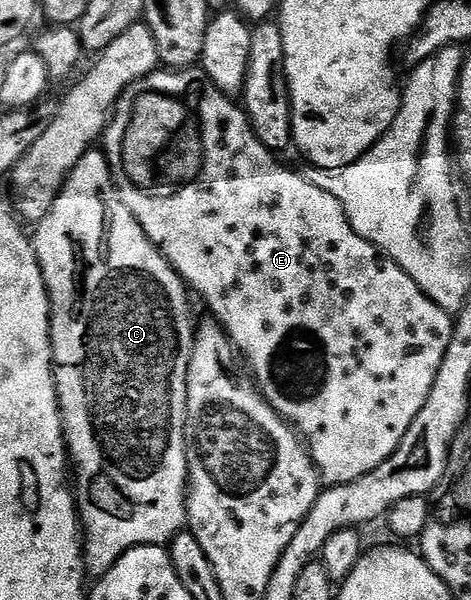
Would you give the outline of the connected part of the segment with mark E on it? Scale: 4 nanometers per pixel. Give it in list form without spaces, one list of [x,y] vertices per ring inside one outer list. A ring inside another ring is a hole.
[[[159,68],[146,78],[140,79],[138,82],[132,83],[118,99],[113,111],[112,117],[108,122],[108,129],[104,134],[104,153],[110,161],[110,174],[114,177],[114,187],[118,189],[118,196],[128,208],[128,212],[132,212],[132,216],[136,216],[136,220],[140,224],[140,228],[150,237],[152,244],[162,251],[165,258],[172,264],[172,268],[178,271],[178,275],[182,277],[183,282],[195,295],[206,301],[206,306],[211,310],[213,317],[219,326],[226,331],[234,347],[237,348],[239,355],[248,363],[249,369],[252,371],[252,377],[258,383],[258,389],[268,400],[268,404],[272,407],[280,417],[286,419],[299,435],[304,439],[314,461],[314,467],[318,469],[318,477],[326,486],[339,486],[340,484],[348,484],[352,480],[356,480],[360,476],[364,476],[368,472],[372,472],[380,464],[384,464],[384,460],[388,460],[388,456],[392,456],[392,452],[398,450],[398,445],[403,436],[408,432],[408,428],[412,424],[412,420],[416,420],[416,416],[420,412],[420,408],[424,408],[424,404],[428,400],[428,396],[434,387],[436,376],[440,372],[440,364],[444,360],[444,352],[448,352],[448,344],[450,337],[454,334],[454,322],[451,315],[435,304],[425,292],[416,284],[416,280],[412,280],[412,276],[408,276],[408,272],[404,272],[404,268],[400,268],[400,264],[396,264],[391,258],[387,258],[381,250],[378,250],[368,240],[364,240],[364,236],[360,236],[352,228],[352,224],[348,220],[348,216],[344,212],[344,208],[340,204],[340,200],[336,200],[336,196],[332,196],[328,192],[324,192],[324,188],[316,188],[316,184],[312,184],[305,173],[297,174],[294,170],[289,170],[286,166],[281,166],[277,162],[275,155],[264,144],[260,144],[260,140],[256,136],[256,132],[250,126],[250,119],[247,118],[245,109],[231,95],[220,92],[206,77],[206,71],[201,68]]]

